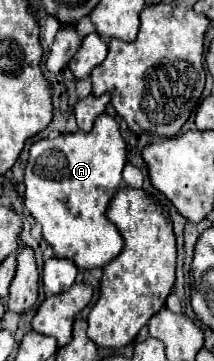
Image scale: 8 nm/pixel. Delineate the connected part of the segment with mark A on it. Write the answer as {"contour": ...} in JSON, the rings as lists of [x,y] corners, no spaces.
{"contour":[[[106,112],[96,118],[94,128],[88,134],[60,134],[58,138],[44,138],[30,146],[24,178],[24,204],[32,218],[42,224],[42,236],[58,256],[46,260],[42,268],[42,282],[48,294],[58,294],[72,286],[78,268],[90,270],[106,266],[122,252],[122,236],[104,216],[104,210],[120,188],[124,164],[126,142],[120,136],[116,118]]]}

